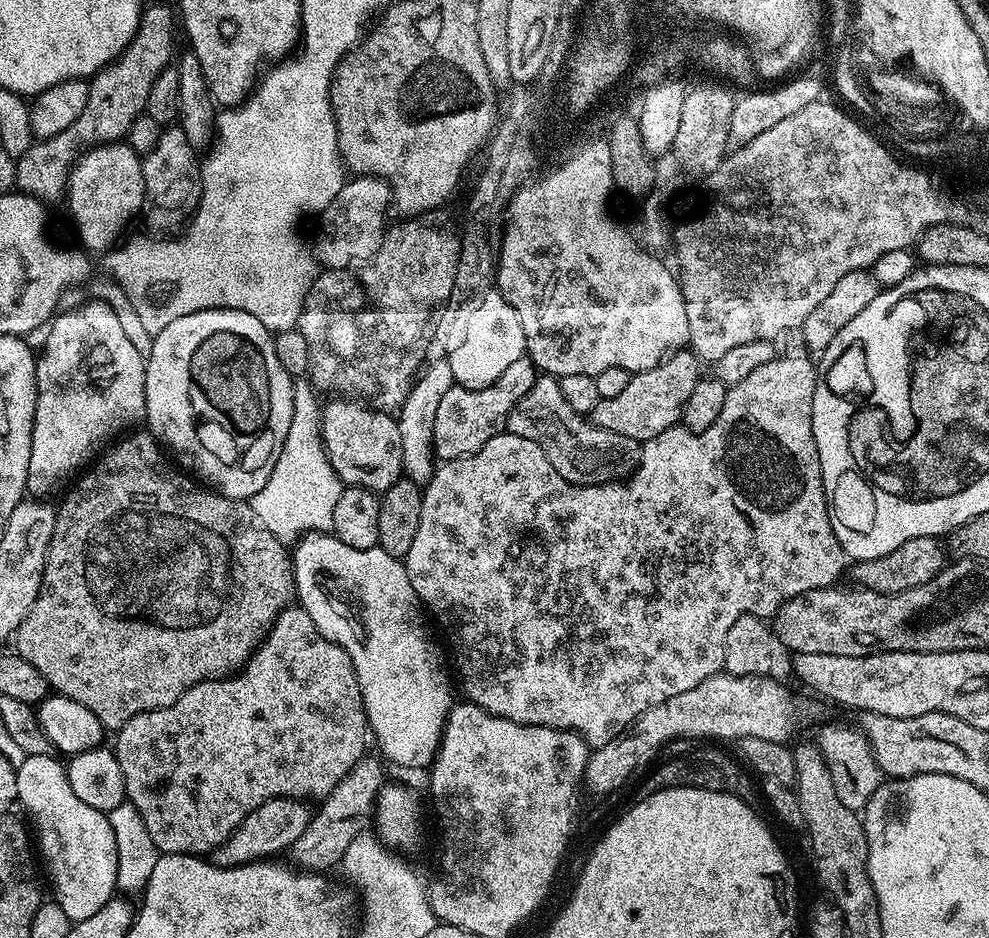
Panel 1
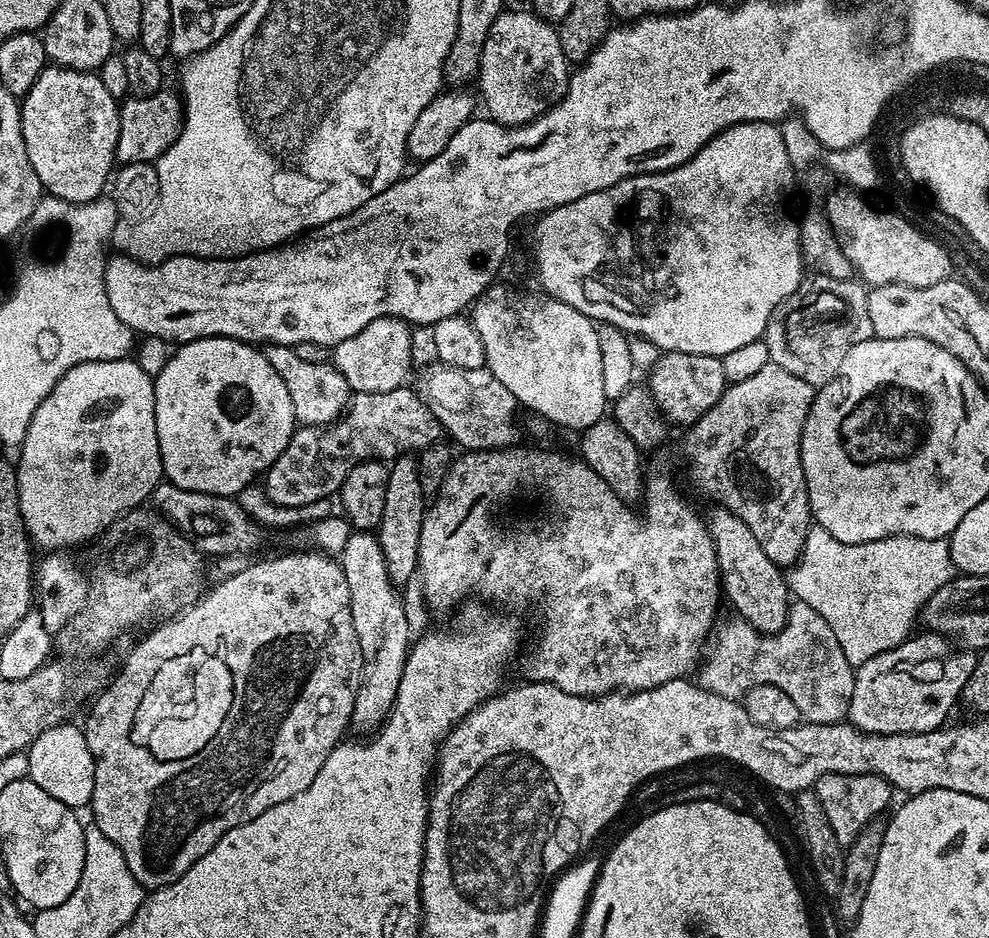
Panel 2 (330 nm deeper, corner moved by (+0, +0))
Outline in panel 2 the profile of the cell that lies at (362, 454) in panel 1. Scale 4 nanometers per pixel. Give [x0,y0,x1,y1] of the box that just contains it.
[262,344,354,428]

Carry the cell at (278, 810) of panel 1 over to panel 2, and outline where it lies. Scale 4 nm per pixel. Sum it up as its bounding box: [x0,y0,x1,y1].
[338,531,410,733]

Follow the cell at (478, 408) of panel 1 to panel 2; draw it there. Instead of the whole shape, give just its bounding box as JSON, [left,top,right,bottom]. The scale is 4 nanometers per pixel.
[263,387,442,508]

